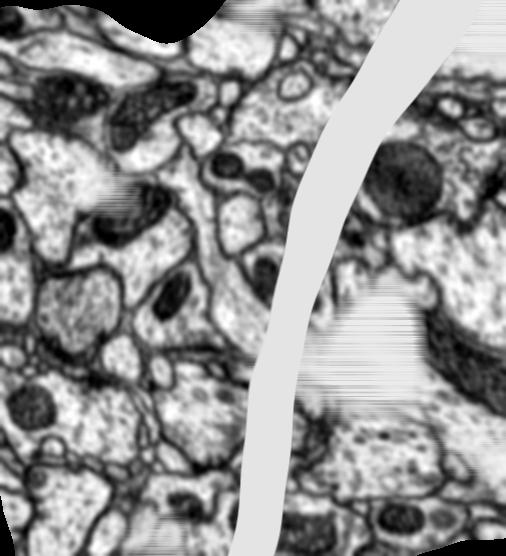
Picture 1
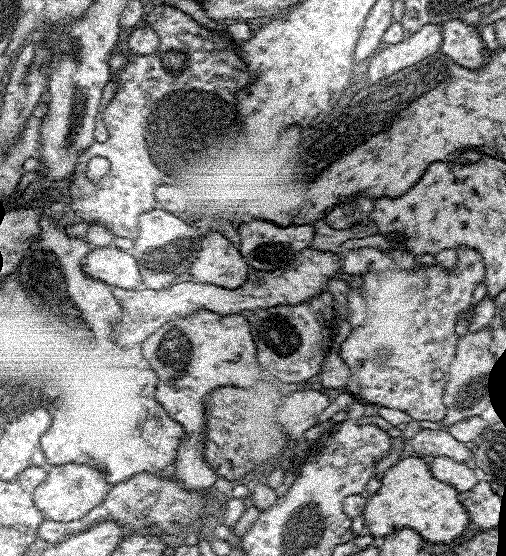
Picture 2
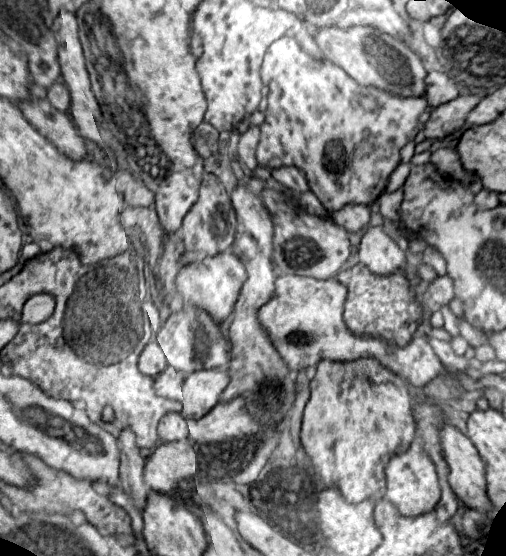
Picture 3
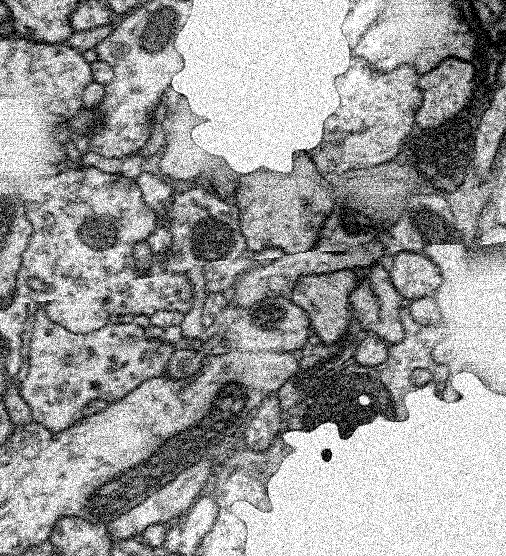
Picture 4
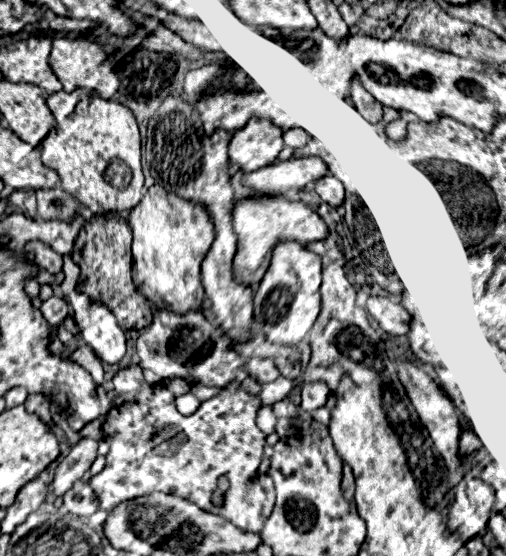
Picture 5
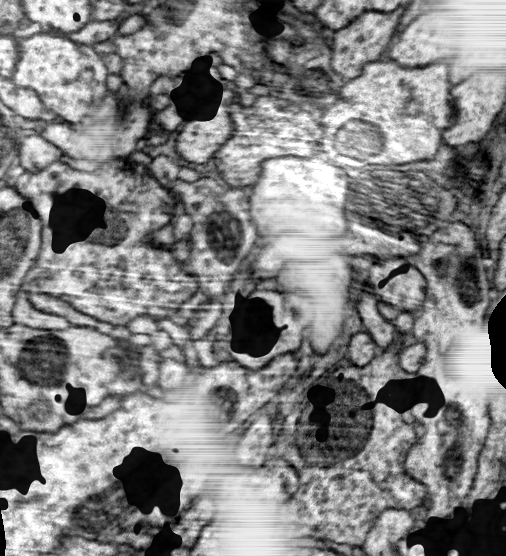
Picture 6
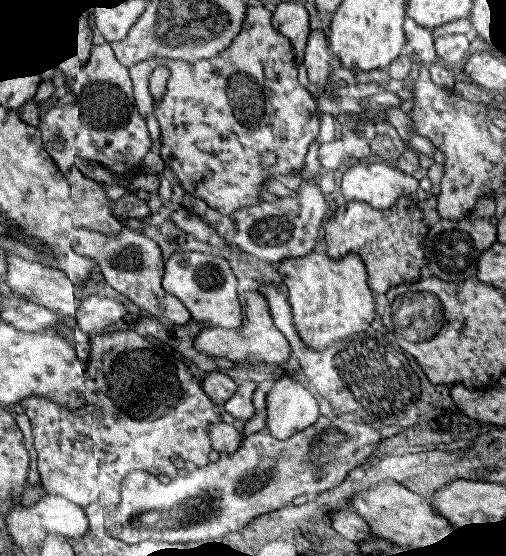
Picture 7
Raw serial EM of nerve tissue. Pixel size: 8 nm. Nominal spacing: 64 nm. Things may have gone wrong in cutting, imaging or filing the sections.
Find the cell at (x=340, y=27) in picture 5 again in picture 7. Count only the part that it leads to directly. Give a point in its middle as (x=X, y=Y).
(x=352, y=527)

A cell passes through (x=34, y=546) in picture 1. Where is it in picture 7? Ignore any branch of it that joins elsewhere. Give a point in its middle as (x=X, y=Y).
(x=366, y=33)

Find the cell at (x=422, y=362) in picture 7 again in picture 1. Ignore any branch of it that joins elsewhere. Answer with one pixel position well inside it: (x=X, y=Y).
(x=64, y=179)

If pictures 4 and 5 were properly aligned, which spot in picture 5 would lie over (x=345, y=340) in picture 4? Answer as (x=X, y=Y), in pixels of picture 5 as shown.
(x=317, y=214)

